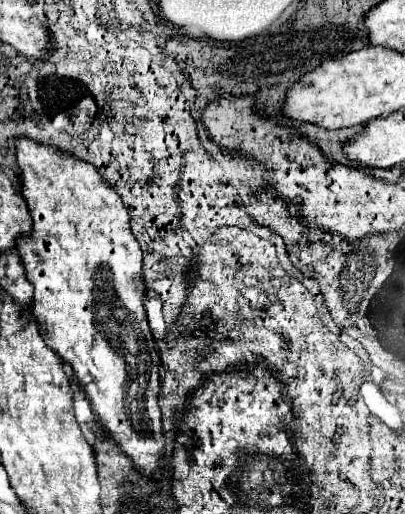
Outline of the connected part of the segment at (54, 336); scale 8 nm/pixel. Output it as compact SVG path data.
M19 137L17 139L17 163L21 167L21 189L23 189L23 197L29 205L29 213L33 217L33 231L31 237L19 239L17 247L19 247L19 255L23 259L23 267L27 273L29 283L35 287L35 297L33 297L33 313L37 317L39 323L39 331L45 339L45 343L63 359L67 361L77 377L79 387L83 389L87 401L91 403L93 413L99 417L99 423L105 431L105 435L109 439L113 439L121 451L135 463L135 469L139 473L143 473L145 477L157 481L161 479L161 471L165 465L165 457L163 457L163 449L165 449L165 437L163 437L163 425L161 425L161 409L159 409L159 391L161 391L161 377L159 377L159 349L157 343L151 335L149 323L147 323L147 311L145 311L145 279L143 279L143 251L135 239L135 235L131 233L131 223L129 223L129 213L127 207L123 205L121 197L107 185L103 183L101 175L97 173L97 169L91 163L79 161L67 153L55 151L53 147L35 143L33 139L27 137Z

